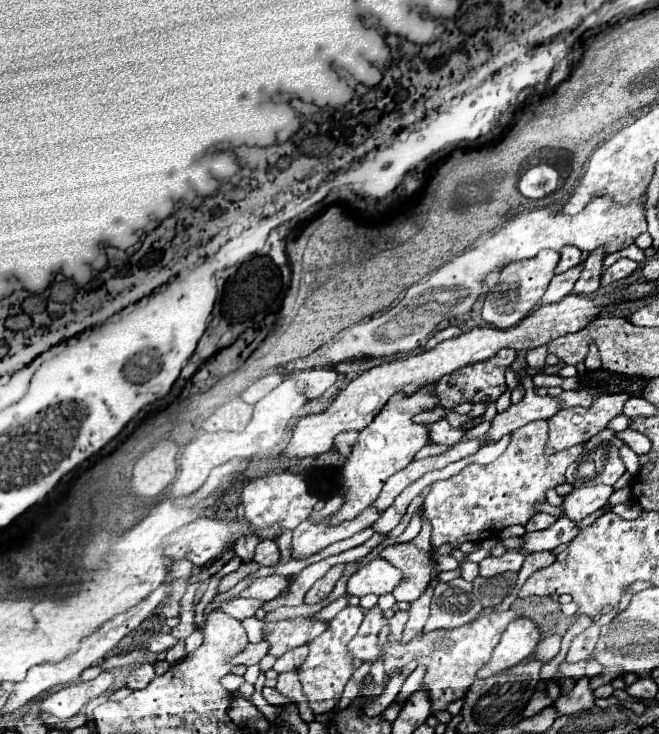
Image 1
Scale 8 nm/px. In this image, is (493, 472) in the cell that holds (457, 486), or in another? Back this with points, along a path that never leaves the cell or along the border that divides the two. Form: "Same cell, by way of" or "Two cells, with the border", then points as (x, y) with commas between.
Same cell, by way of (477, 483)

